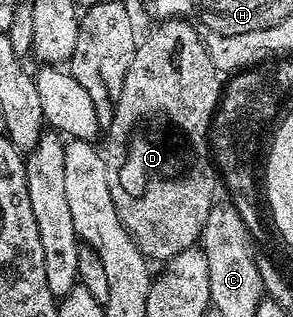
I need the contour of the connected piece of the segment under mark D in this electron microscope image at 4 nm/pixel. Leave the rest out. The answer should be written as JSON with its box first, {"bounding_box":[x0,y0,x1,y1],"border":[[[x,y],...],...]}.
{"bounding_box":[106,18,222,262],"border":[[[173,18],[159,21],[157,28],[148,37],[141,39],[134,50],[134,58],[130,58],[130,70],[126,70],[126,78],[122,82],[122,94],[118,94],[116,109],[111,122],[106,126],[108,132],[108,152],[106,148],[106,163],[108,165],[108,181],[110,182],[110,198],[114,202],[114,210],[118,210],[118,218],[122,226],[132,236],[132,241],[138,246],[138,250],[149,262],[167,262],[187,248],[197,247],[200,236],[206,226],[206,218],[210,214],[216,196],[216,184],[218,188],[218,173],[213,165],[208,147],[208,127],[212,125],[212,116],[216,107],[220,104],[222,91],[222,73],[214,66],[206,46],[200,35],[194,30],[194,26],[186,20]]]}

